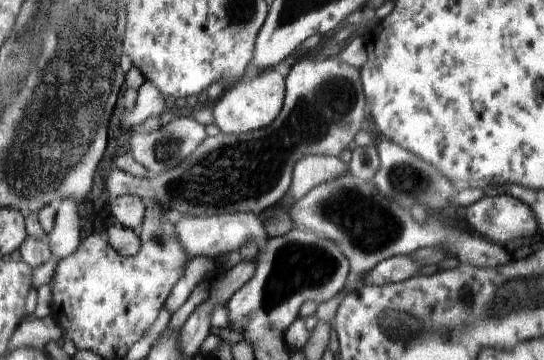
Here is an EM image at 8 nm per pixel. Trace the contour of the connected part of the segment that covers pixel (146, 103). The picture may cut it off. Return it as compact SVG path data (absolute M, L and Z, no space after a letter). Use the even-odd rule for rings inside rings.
M144 82L138 90L138 98L132 110L125 110L122 116L121 129L134 131L151 116L160 116L165 112L164 96L152 86L152 82Z

